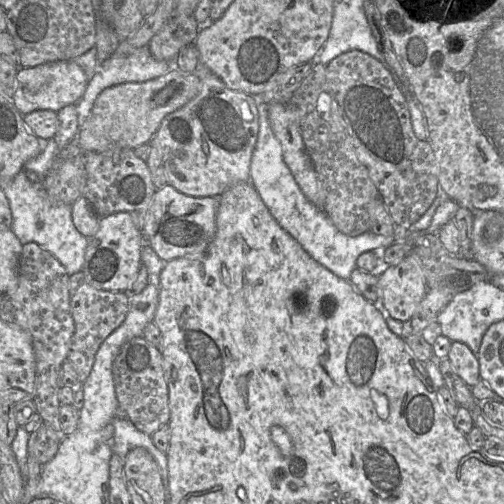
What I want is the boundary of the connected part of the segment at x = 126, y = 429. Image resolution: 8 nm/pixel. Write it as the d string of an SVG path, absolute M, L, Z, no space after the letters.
M125 416L115 417L112 421L114 436L112 451L121 458L136 447L145 448L155 460L160 471L165 491L168 493L168 467L166 454L158 450L152 443L151 437L138 430Z

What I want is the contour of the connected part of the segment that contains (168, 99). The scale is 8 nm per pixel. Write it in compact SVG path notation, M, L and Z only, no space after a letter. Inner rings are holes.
M175 68L165 75L140 83L124 83L105 89L97 97L87 122L76 141L83 152L103 153L149 144L163 119L187 104L199 91L196 73Z

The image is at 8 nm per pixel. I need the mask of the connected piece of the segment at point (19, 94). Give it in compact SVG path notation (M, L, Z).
M75 61L45 63L32 68L19 68L16 90L11 98L23 115L36 110L58 112L68 105L76 105L85 94L90 78Z

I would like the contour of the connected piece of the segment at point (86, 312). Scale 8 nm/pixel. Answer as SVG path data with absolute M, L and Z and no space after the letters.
M86 282L71 295L70 308L75 330L67 360L73 365L80 383L89 376L100 345L125 320L129 309L128 298L122 291L96 289Z

